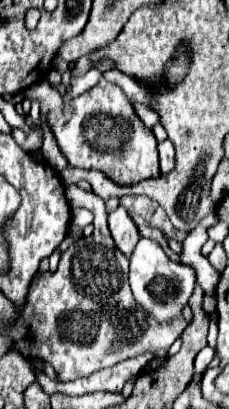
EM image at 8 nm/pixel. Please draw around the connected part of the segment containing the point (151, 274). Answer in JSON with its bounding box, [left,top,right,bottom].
[130,237,196,323]

